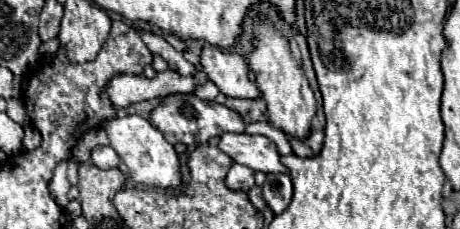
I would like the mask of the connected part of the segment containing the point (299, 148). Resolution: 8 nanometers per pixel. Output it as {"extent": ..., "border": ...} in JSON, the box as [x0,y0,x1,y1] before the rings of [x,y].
{"extent":[288,129,322,157],"border":[[[312,129],[310,135],[304,137],[304,139],[288,135],[288,141],[292,145],[292,151],[298,157],[310,157],[310,155],[316,155],[320,151],[320,147],[322,147],[322,131],[320,129]]]}

